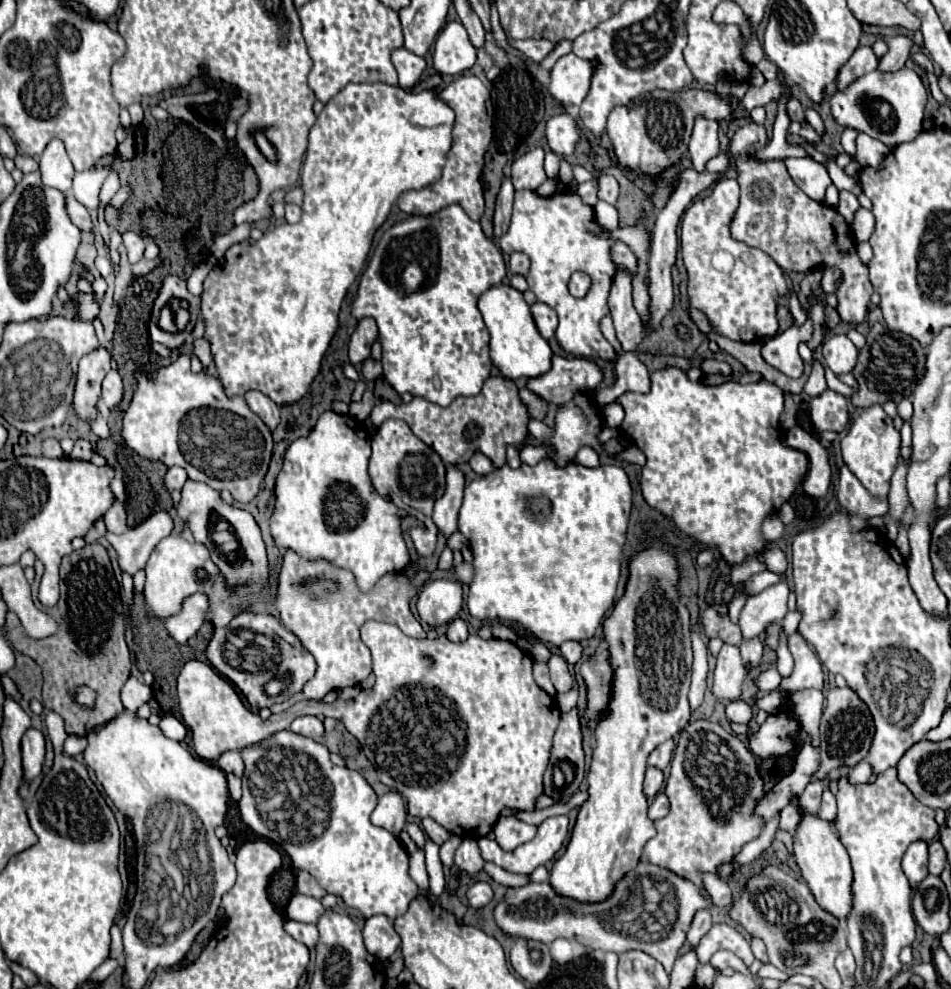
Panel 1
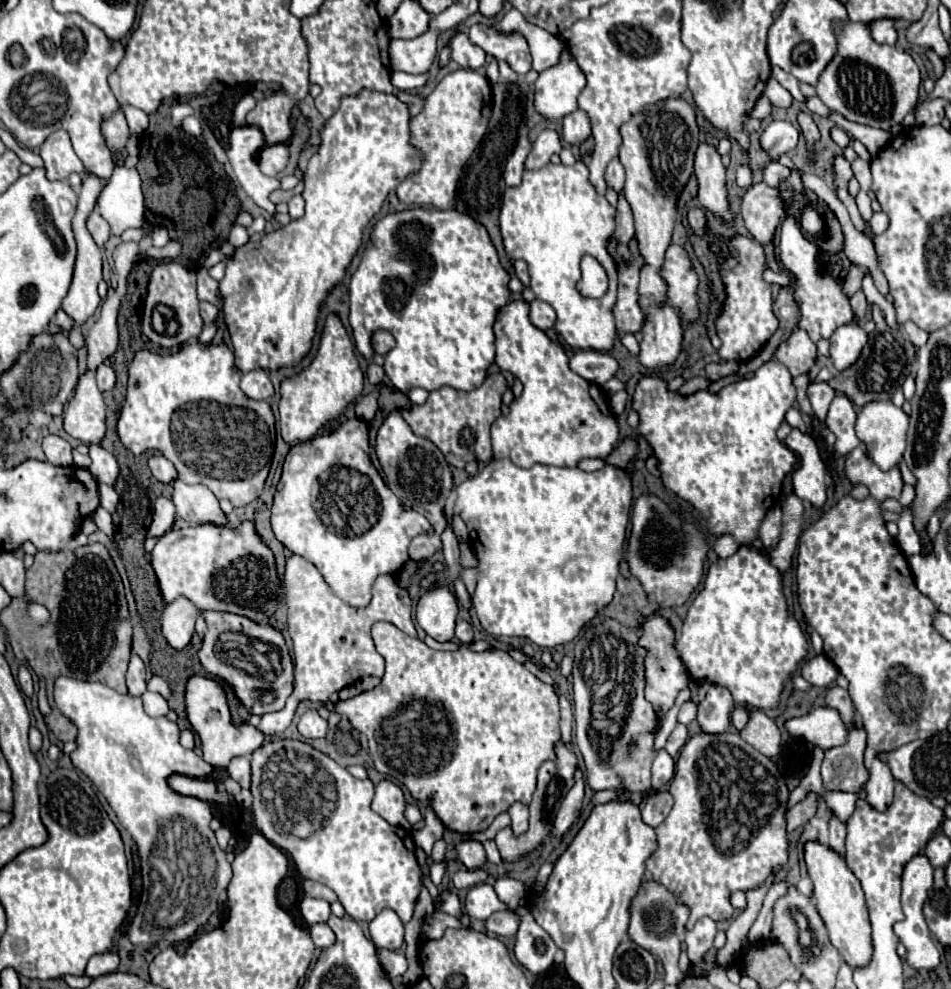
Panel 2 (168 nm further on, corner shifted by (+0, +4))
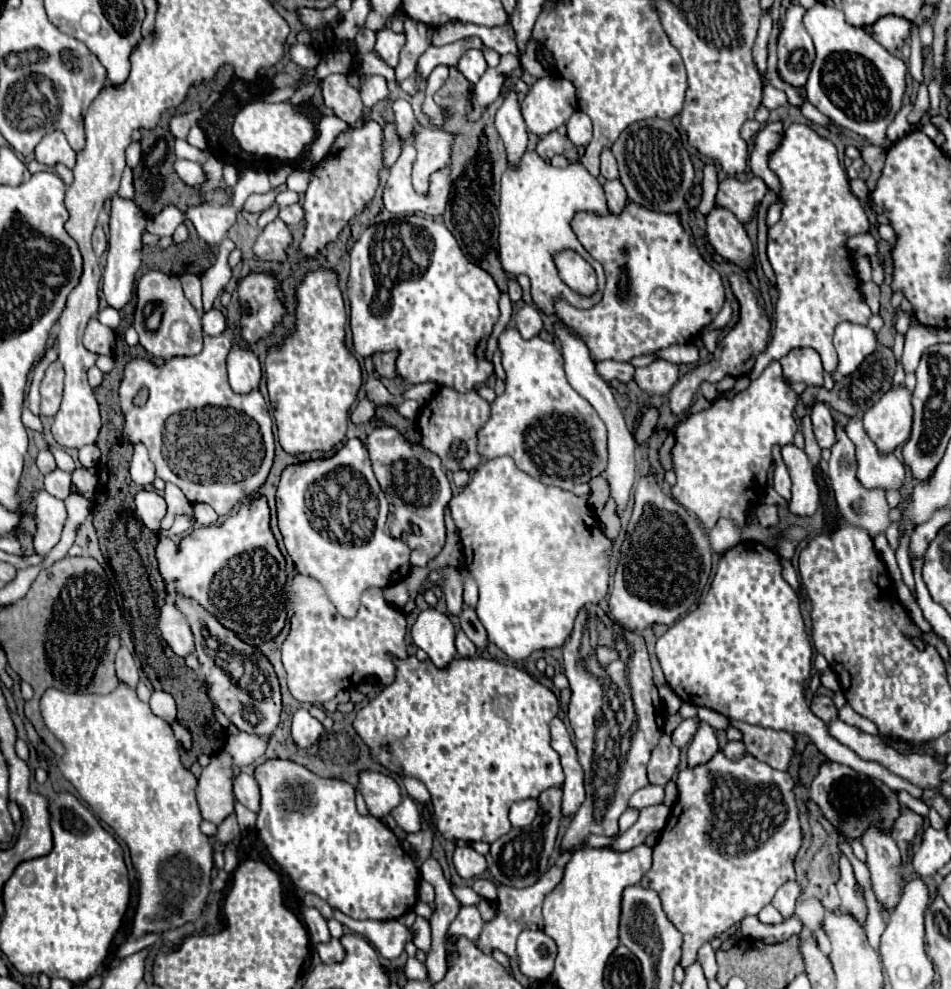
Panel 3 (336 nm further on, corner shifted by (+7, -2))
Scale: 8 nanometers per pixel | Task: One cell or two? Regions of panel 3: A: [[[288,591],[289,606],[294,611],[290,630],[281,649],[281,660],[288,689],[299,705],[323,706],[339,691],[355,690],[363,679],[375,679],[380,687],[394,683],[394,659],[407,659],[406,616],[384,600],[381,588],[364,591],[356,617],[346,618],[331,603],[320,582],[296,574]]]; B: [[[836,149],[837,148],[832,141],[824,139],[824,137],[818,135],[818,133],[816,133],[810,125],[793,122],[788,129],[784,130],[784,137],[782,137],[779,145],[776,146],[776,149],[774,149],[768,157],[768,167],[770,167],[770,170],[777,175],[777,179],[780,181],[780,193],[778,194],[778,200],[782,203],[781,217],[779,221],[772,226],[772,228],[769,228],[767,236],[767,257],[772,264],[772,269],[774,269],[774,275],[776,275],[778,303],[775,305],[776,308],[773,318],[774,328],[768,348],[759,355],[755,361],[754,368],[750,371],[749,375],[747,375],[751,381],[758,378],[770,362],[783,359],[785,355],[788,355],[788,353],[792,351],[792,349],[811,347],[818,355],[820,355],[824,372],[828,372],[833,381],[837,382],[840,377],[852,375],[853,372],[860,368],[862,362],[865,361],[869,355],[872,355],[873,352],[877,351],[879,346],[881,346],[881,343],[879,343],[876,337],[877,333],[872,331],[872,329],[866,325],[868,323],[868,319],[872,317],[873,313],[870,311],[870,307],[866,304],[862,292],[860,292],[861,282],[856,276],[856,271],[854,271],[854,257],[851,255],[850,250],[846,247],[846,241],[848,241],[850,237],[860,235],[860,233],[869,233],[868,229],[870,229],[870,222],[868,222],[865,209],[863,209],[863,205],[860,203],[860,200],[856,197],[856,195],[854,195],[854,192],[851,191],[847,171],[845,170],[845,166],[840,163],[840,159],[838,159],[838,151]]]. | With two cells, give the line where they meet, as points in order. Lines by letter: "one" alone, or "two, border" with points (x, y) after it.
A: one
B: two, border (865, 325), (858, 320), (847, 319), (834, 329), (832, 341), (839, 377)

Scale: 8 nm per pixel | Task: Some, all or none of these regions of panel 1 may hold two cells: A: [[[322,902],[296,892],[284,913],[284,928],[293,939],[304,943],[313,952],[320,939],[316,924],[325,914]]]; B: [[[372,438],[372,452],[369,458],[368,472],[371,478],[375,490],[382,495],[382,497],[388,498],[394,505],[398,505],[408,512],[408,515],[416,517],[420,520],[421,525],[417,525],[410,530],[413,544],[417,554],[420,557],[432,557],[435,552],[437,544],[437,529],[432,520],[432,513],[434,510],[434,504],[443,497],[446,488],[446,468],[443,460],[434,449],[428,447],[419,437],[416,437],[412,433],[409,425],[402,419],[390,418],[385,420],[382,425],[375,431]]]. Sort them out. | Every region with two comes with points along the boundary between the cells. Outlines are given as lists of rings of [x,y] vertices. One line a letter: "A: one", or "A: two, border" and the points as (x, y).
A: two, border (285, 919), (290, 918), (299, 922), (315, 924)
B: one

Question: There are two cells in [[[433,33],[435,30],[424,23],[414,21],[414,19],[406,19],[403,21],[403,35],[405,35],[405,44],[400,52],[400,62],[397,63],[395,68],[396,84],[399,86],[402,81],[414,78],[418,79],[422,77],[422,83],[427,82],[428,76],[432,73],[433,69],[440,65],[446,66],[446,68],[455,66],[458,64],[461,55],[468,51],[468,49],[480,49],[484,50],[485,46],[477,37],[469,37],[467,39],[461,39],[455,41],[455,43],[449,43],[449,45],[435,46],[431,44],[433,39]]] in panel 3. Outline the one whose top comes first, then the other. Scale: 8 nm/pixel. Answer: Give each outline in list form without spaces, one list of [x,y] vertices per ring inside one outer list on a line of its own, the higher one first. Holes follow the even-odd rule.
[[[410,18],[403,21],[405,44],[400,52],[400,62],[397,63],[395,68],[395,82],[398,86],[402,81],[415,77],[416,62],[430,46],[433,33],[435,33],[435,30],[428,25],[424,25],[424,23]]]
[[[477,37],[461,39],[455,41],[455,43],[449,43],[449,45],[435,46],[430,44],[416,62],[416,79],[422,77],[422,83],[427,82],[428,76],[430,76],[434,68],[440,65],[444,65],[446,68],[455,66],[461,59],[461,55],[468,49],[473,48],[484,50],[485,46],[482,40]]]

